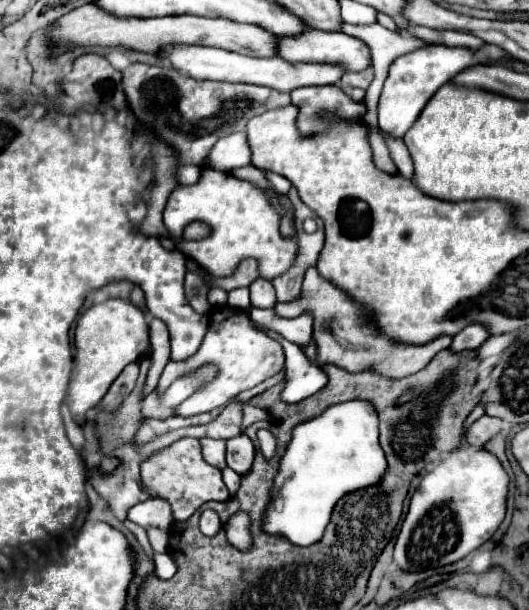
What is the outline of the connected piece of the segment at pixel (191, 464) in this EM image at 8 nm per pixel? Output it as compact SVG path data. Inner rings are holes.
M182 438L154 452L146 462L140 462L140 476L154 492L160 494L160 498L170 502L176 520L190 518L208 500L222 502L228 498L228 490L222 482L222 471L202 458L200 442L196 438Z

